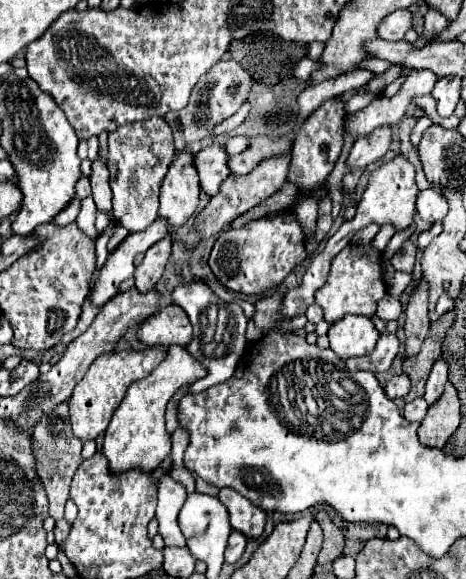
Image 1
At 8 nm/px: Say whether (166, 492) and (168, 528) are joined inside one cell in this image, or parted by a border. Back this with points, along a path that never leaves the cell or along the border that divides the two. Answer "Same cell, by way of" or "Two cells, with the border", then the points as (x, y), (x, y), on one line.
Same cell, by way of (167, 510)

